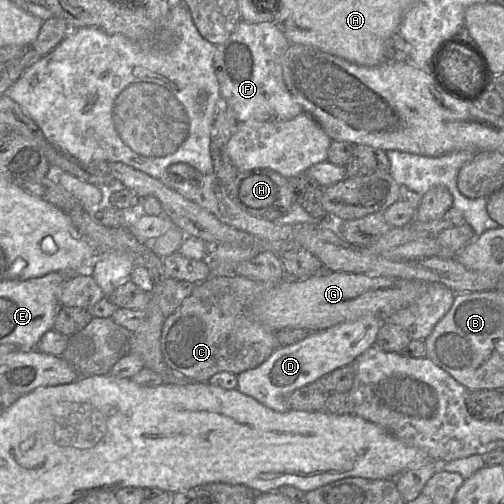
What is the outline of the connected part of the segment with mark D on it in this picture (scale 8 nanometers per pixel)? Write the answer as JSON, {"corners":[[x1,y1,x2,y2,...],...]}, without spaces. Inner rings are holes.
{"corners":[[366,315,354,321,313,331,299,342,279,346,259,366,239,373,236,388,274,411,287,411,291,409,289,396,293,391,318,381,337,368,353,364,362,353,374,346,382,323,380,317]]}

